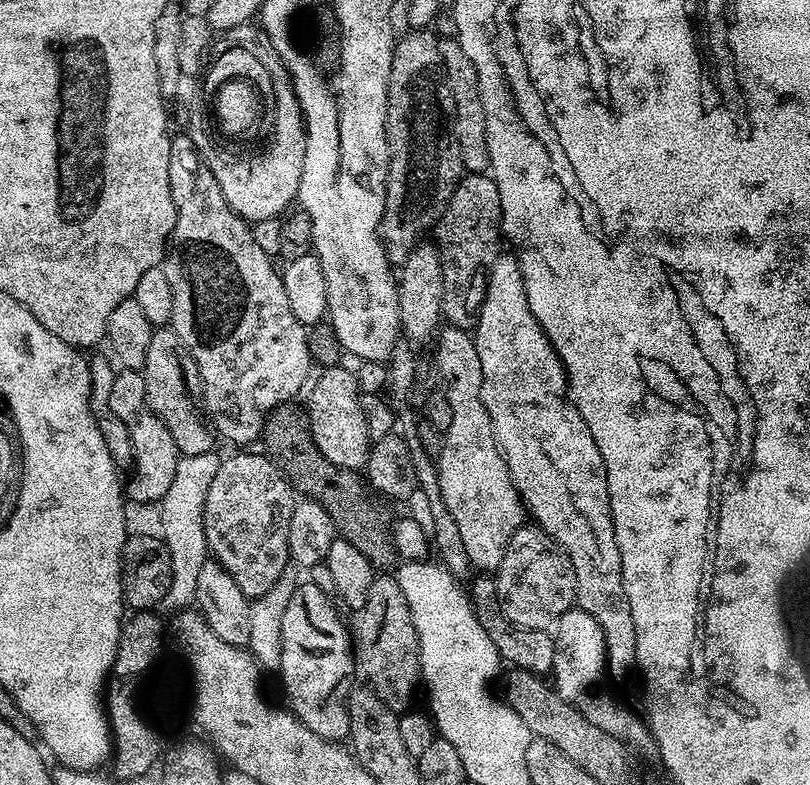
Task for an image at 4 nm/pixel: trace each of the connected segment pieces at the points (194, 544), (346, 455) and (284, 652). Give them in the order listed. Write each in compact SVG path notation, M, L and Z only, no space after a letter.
M211 451L202 455L181 457L170 490L160 502L160 536L170 552L171 560L171 586L164 604L176 608L175 610L186 610L195 605L199 571L210 552L204 520L206 496L221 461L219 455L216 455L217 453Z
M328 366L311 385L312 397L306 403L308 419L312 422L312 433L322 454L340 468L360 470L367 465L370 455L367 414L360 401L361 391L357 377L346 368Z
M307 582L301 584L286 603L282 617L278 674L284 683L284 696L288 699L287 707L292 715L297 716L307 728L314 730L314 734L339 741L348 736L346 701L352 668L354 672L354 640L349 629L348 632L344 629L336 613L337 605L330 597L322 594L318 586Z

